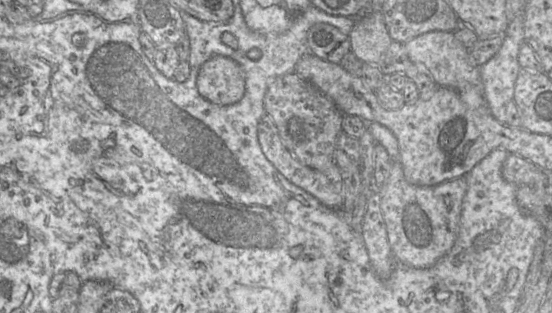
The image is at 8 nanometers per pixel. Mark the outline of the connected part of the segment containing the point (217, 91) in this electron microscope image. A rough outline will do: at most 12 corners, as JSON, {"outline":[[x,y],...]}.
{"outline":[[213,56],[199,70],[197,89],[213,104],[244,96],[234,60]]}

